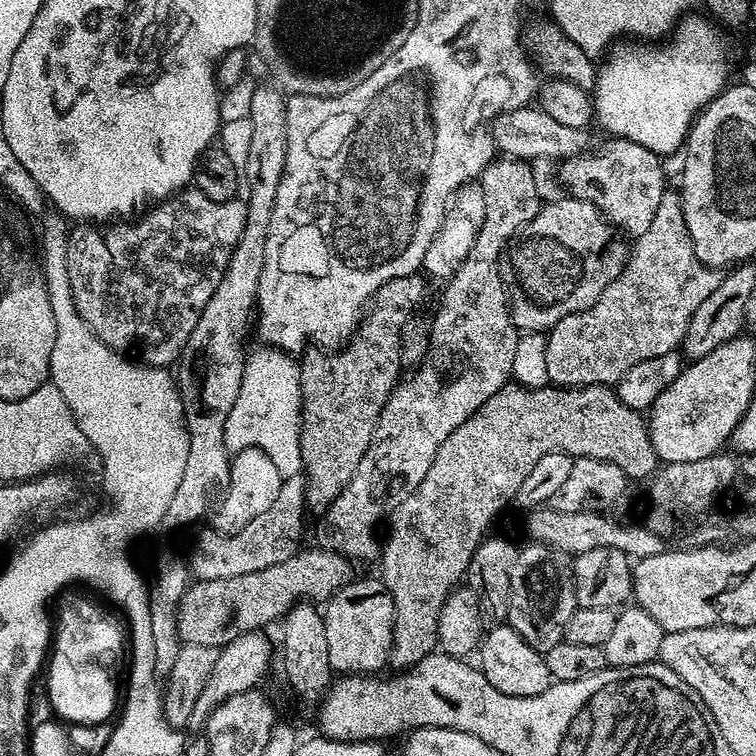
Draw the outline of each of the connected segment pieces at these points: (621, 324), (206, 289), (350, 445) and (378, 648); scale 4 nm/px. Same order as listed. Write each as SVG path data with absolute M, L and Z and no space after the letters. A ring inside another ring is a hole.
M666 190L646 234L635 237L628 261L618 278L614 278L610 286L602 290L594 306L562 318L547 333L546 374L549 381L557 388L578 388L586 384L615 386L620 383L626 370L630 370L630 366L638 366L638 362L646 362L646 358L658 358L662 354L677 351L683 345L694 310L698 310L698 306L702 306L702 302L706 302L706 298L718 290L721 279L717 269L708 268L694 254L679 191Z
M189 186L177 192L175 196L157 203L153 208L156 208L153 212L145 211L143 213L145 216L137 224L116 222L105 227L108 228L105 232L100 229L103 228L100 226L77 227L80 229L77 232L75 229L68 237L66 266L70 270L70 290L74 294L74 306L78 306L78 314L82 314L86 326L90 326L90 330L94 330L96 337L121 357L150 368L164 368L175 365L179 361L188 344L190 334L194 334L194 326L198 326L198 318L202 318L202 310L206 310L206 302L210 302L210 298L214 298L214 290L218 290L218 282L222 282L222 278L226 274L226 266L230 266L234 248L238 246L238 240L242 238L242 226L246 226L246 203L239 198L226 202L214 202L210 198L206 198L206 194L202 194L196 187Z
M416 274L386 282L376 292L374 303L367 309L356 331L343 347L336 350L341 352L323 356L319 347L312 346L299 361L302 386L300 449L306 473L306 500L311 507L313 504L324 510L338 498L371 444L376 417L382 414L402 376L400 331L410 319L411 308L424 300L423 282Z
M353 579L343 588L328 597L322 608L324 625L326 626L326 647L330 653L330 666L336 674L376 674L383 664L387 665L392 659L392 639L394 638L394 622L396 611L388 589L379 579Z

